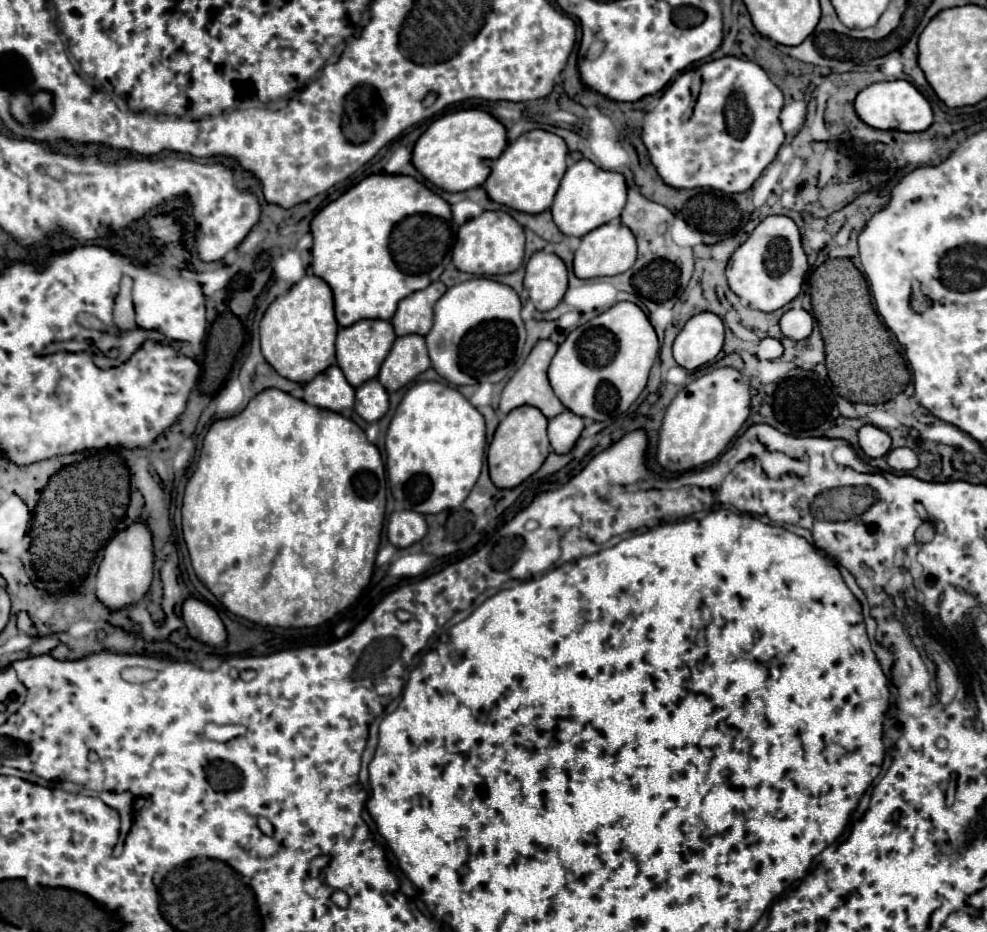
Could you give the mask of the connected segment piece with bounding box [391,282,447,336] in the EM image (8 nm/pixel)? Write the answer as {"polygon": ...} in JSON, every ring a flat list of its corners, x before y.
{"polygon":[[433,282,425,290,419,290,403,298,403,302,399,302,399,308,391,320,395,334,425,336,433,326,433,306,445,292,447,292,447,286,443,282]]}

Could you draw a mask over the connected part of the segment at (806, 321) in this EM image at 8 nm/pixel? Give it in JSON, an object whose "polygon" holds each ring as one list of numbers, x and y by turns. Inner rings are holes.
{"polygon":[[791,308,787,310,781,320,779,320,779,328,783,332,783,336,799,342,799,340,805,340,811,336,811,330,813,330,813,318,807,310,803,308]]}

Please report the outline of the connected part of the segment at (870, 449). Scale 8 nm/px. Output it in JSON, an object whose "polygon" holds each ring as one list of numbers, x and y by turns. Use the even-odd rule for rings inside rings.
{"polygon":[[863,426,859,430,859,446,869,458,881,458,891,448,891,438,887,432,875,428,875,426]]}

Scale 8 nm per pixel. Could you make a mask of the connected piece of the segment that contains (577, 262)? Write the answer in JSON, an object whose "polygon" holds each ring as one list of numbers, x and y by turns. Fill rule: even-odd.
{"polygon":[[603,224,581,238,581,244,573,260,573,270,575,276,581,280,599,276,617,276,627,272,635,264,635,258,637,258,637,246,631,230,627,230,627,226,623,224]]}

